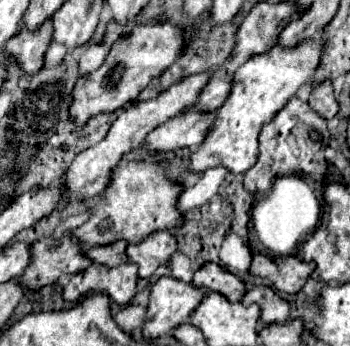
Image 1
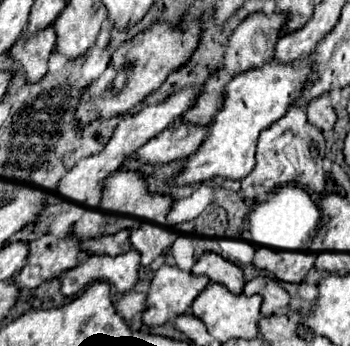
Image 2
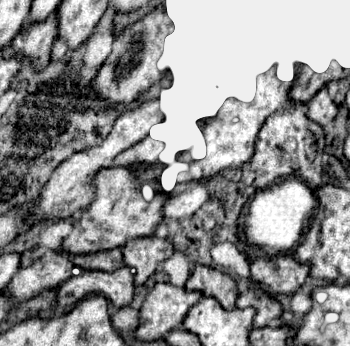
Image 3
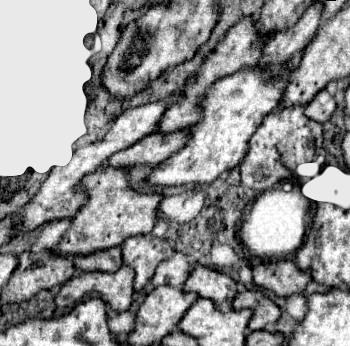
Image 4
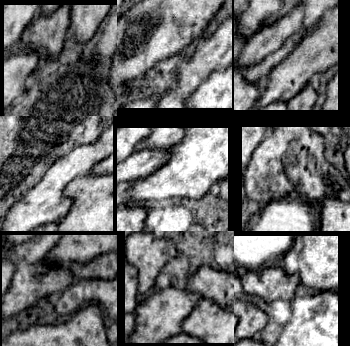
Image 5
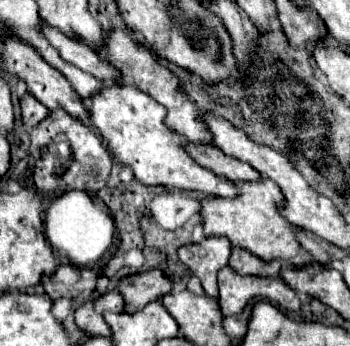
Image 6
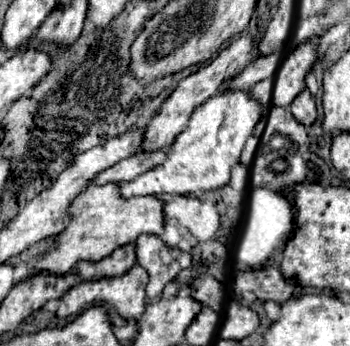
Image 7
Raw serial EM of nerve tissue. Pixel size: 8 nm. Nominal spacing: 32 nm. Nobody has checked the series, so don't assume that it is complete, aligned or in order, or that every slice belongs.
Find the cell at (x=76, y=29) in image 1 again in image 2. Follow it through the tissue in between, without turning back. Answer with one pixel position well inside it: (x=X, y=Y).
(x=77, y=29)

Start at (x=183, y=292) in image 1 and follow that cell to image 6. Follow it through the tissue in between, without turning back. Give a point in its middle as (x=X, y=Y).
(x=198, y=319)

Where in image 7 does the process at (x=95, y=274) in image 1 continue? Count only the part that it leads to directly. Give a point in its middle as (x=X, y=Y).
(x=127, y=295)

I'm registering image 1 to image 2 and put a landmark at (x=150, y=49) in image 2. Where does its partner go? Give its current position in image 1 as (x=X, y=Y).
(x=151, y=39)

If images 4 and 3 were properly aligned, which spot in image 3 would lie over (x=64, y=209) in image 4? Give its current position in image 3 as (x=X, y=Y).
(x=62, y=212)

